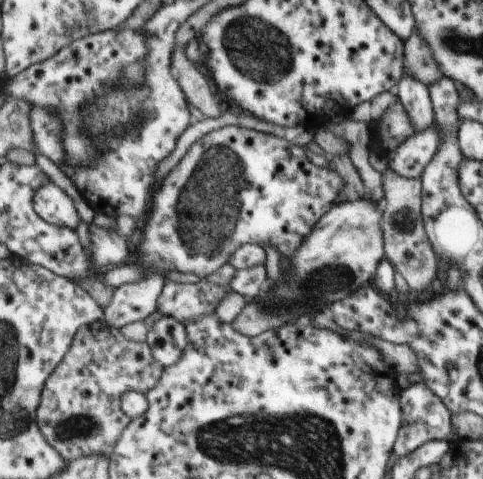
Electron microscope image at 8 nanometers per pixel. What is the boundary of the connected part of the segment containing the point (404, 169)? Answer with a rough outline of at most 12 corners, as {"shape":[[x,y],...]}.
{"shape":[[433,124],[386,155],[397,175],[417,179],[441,142]]}

